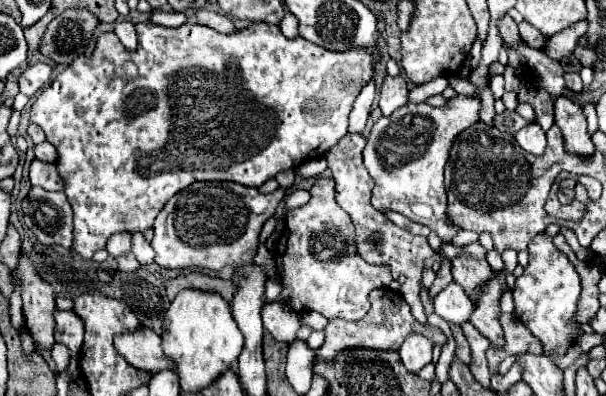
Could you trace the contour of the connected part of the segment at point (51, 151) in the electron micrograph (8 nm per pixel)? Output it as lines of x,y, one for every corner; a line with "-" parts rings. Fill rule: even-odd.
42,142
34,148
34,154
38,160
44,160
44,162
54,162
56,160
56,148
50,144
50,142

